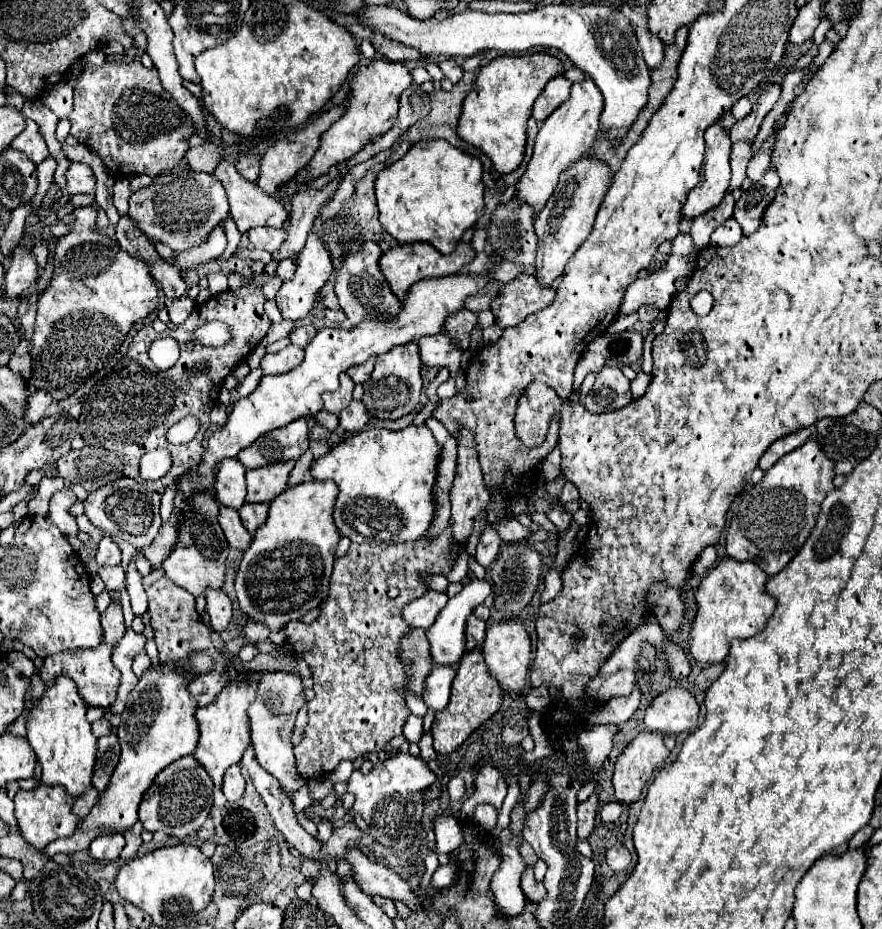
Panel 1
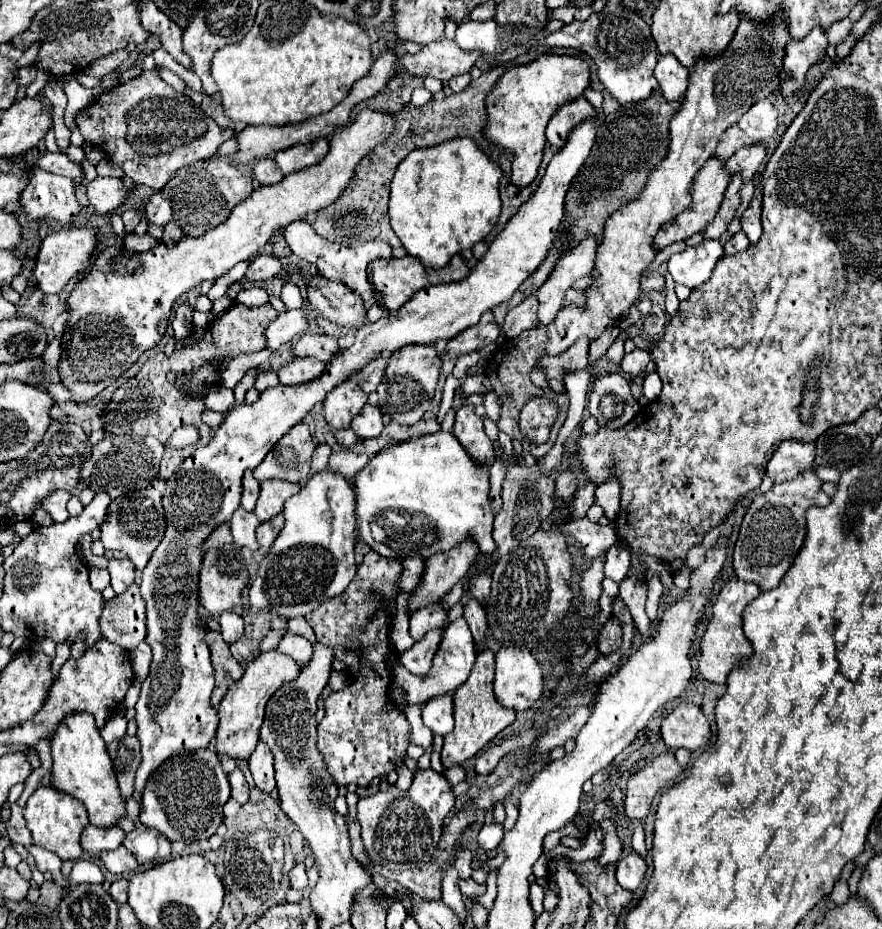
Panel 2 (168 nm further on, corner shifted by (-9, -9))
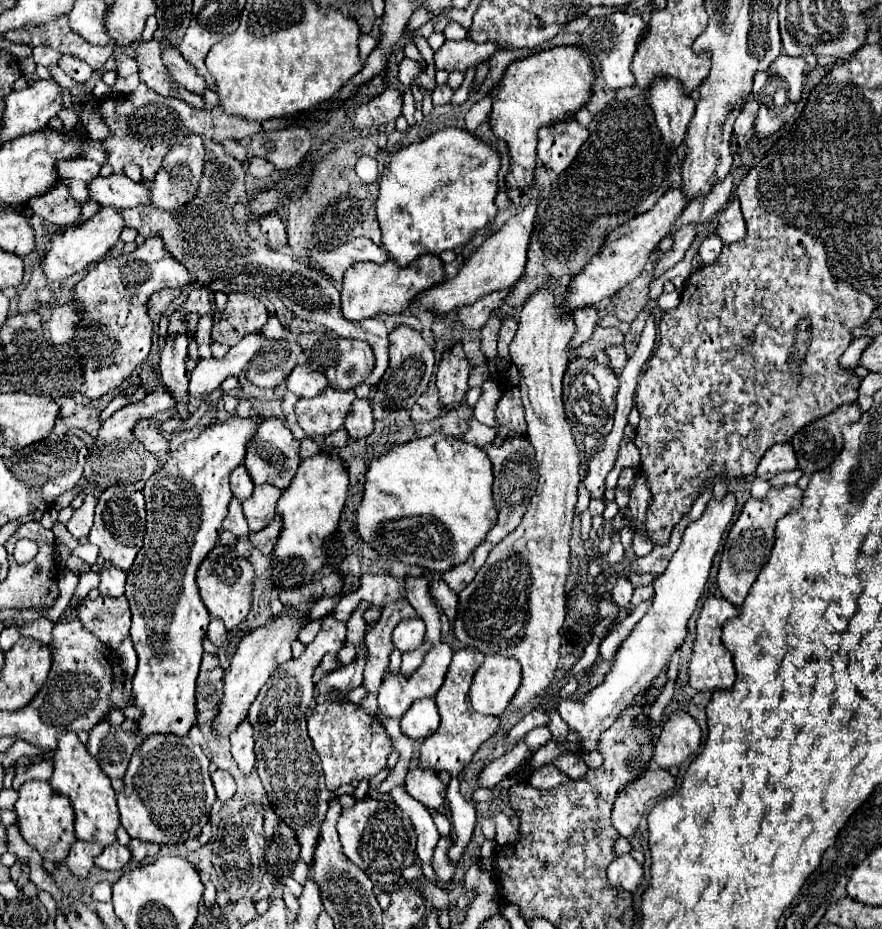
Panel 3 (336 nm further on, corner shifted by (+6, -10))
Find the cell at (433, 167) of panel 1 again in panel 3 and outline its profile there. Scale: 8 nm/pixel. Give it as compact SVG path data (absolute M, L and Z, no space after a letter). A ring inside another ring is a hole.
M444 128L416 144L398 150L384 176L380 178L380 194L376 200L376 216L382 228L382 246L394 262L406 266L422 254L440 254L466 244L476 232L484 230L496 216L494 198L498 194L500 154L476 136L460 128Z

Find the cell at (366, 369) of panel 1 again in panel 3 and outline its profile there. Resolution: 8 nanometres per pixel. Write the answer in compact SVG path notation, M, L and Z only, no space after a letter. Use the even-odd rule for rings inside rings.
M270 316L266 326L260 330L260 334L268 340L288 340L288 342L296 342L300 344L302 352L308 356L308 362L310 366L314 366L314 348L328 348L326 352L326 362L322 366L326 378L330 380L330 386L332 388L338 388L338 390L350 390L354 388L356 384L362 384L366 382L366 378L370 376L372 368L374 368L374 354L372 354L372 348L368 342L364 340L346 340L346 338L338 338L334 332L310 332L310 334L294 334L290 330L286 330L280 320L276 316Z

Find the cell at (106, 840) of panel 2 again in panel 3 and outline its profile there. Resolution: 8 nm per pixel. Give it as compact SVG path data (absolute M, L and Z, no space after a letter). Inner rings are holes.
M76 840L76 842L72 844L72 848L70 848L68 858L66 858L68 870L70 870L76 878L84 880L84 878L90 874L92 866L94 866L94 858L96 858L102 850L104 850L104 848L92 844L92 842L80 842L80 840Z

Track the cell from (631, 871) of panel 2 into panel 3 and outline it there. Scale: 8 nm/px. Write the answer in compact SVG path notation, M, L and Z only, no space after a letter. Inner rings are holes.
M630 854L618 856L608 866L608 880L616 888L622 888L626 892L634 892L642 884L642 878L644 878L644 870Z

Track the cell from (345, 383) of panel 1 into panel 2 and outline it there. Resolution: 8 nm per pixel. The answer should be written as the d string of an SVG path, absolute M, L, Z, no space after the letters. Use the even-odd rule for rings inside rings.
M339 385L325 397L325 421L333 429L347 429L351 419L363 409L365 403L367 395L363 389L359 389L359 385Z

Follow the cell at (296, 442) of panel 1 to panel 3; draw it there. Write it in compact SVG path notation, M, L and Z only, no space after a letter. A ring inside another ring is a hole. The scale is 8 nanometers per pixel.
M266 418L258 424L252 440L246 444L246 458L244 466L248 468L254 484L272 484L280 490L286 490L298 470L300 464L300 446L298 440L294 440L292 432L286 428L286 424L278 418Z

